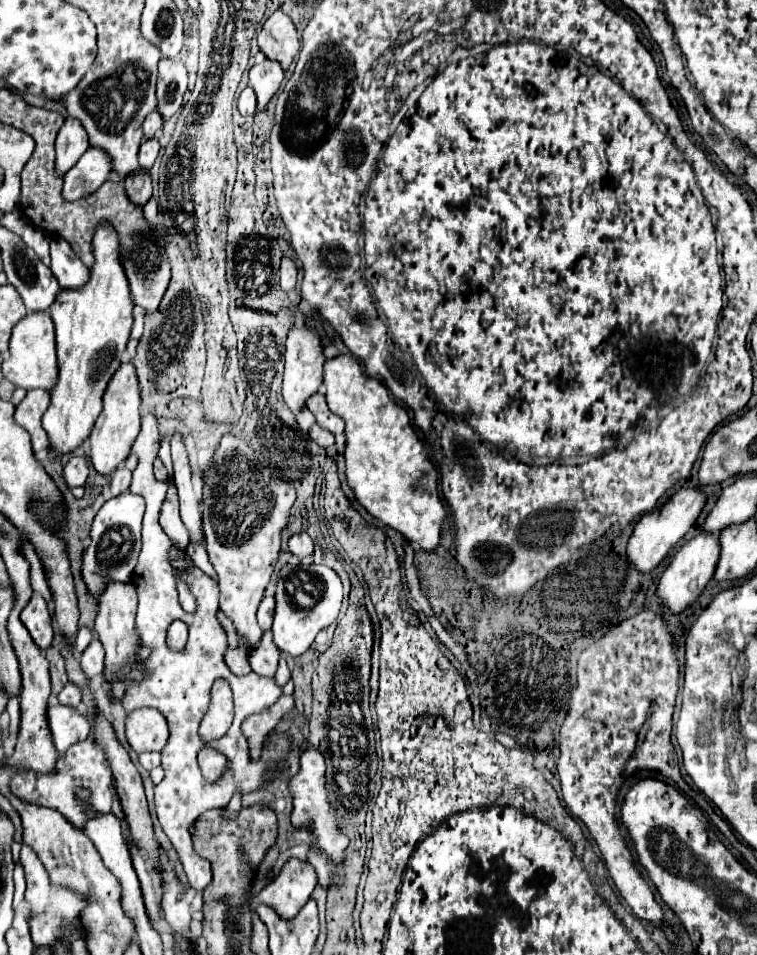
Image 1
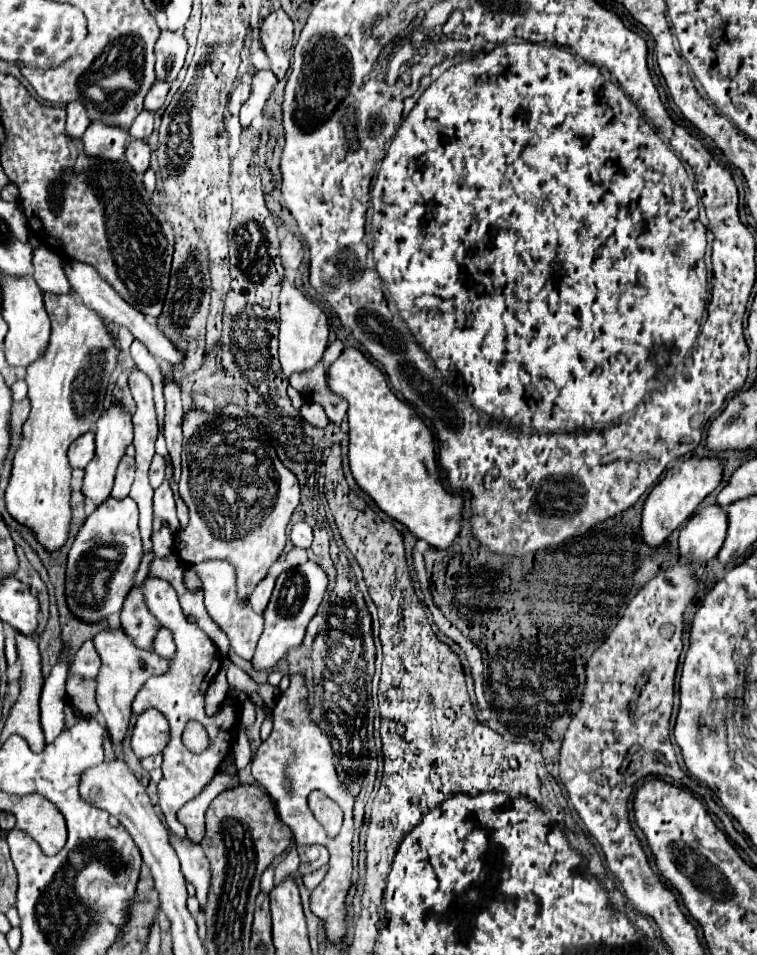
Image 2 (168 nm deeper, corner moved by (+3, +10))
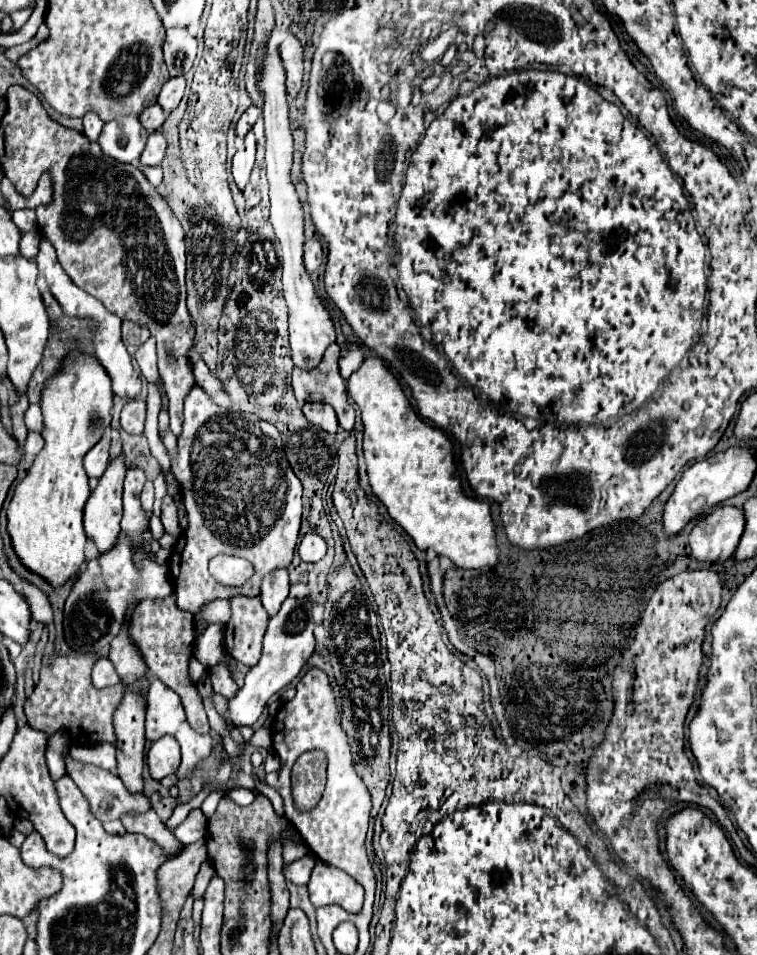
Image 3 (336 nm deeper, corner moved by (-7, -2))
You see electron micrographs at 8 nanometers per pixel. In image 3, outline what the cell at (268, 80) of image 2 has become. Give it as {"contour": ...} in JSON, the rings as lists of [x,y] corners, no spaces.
{"contour":[[[250,130],[232,158],[232,176],[240,190],[244,190],[244,186],[248,184],[250,170],[254,166],[254,154],[256,154],[256,138],[254,132]]]}

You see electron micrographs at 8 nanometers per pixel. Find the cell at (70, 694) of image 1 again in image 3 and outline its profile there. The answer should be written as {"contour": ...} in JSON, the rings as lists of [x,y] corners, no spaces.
{"contour":[[[98,658],[92,670],[92,682],[96,688],[106,688],[106,686],[114,686],[120,682],[118,672],[114,668],[114,664],[110,664],[108,658]]]}

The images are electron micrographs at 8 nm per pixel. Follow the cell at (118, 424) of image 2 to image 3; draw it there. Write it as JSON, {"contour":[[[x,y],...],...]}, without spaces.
{"contour":[[[124,454],[114,458],[98,486],[90,494],[84,508],[84,530],[98,546],[98,552],[110,550],[120,534],[122,520],[122,482],[126,478],[128,466]]]}

